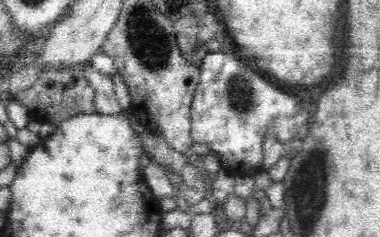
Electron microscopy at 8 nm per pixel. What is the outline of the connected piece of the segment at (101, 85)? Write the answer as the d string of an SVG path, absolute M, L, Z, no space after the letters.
M90 63L86 67L82 67L82 71L84 71L84 77L88 79L88 83L96 91L96 99L94 99L96 113L98 115L124 115L124 109L120 107L116 91L114 91L112 77L106 77L100 71L92 69Z

